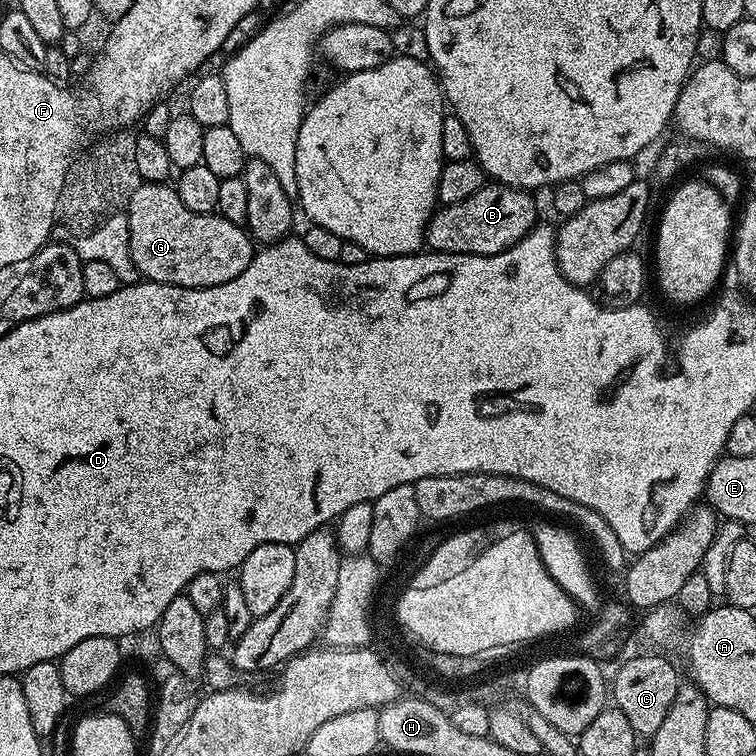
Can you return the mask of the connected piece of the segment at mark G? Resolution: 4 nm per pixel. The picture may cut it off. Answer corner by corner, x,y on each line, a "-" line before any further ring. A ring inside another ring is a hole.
142,182
134,190
126,211
130,258
144,280
183,288
209,288
238,278
250,266
254,255
251,235
225,216
186,210
171,183

